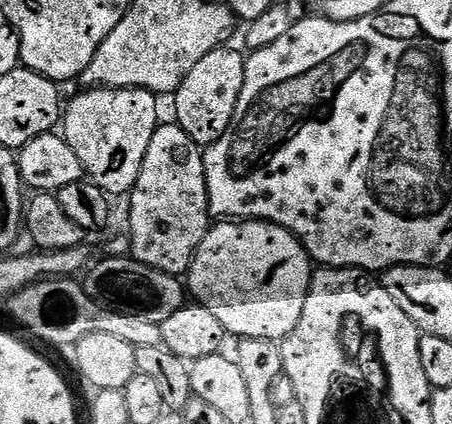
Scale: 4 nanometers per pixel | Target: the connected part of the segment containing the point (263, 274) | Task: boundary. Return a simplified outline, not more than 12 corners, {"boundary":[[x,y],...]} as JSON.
{"boundary":[[261,219],[207,228],[185,275],[228,336],[281,341],[313,260]]}

